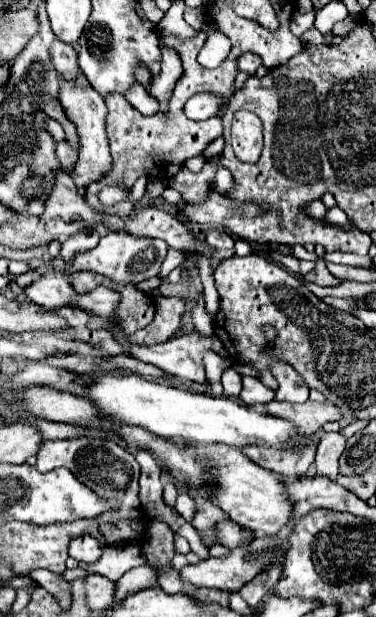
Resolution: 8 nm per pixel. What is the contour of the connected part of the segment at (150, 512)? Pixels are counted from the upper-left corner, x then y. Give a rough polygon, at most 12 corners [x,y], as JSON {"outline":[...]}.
{"outline":[[148,448],[136,450],[142,468],[140,502],[148,518],[166,522],[209,558],[192,526],[162,500],[160,466]]}

